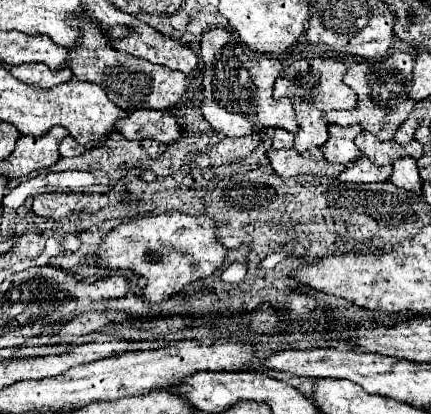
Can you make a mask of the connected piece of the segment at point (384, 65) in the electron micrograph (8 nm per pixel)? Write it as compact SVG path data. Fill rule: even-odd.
M393 52L393 54L383 56L381 60L361 60L359 64L349 66L347 74L345 74L345 84L349 84L357 92L357 98L359 98L357 108L345 110L345 112L349 112L349 126L359 124L363 130L375 134L379 140L393 140L399 126L409 118L411 110L415 108L415 102L411 100L411 96L407 92L407 88L411 88L411 84L413 84L413 64L415 64L415 60L411 54Z

